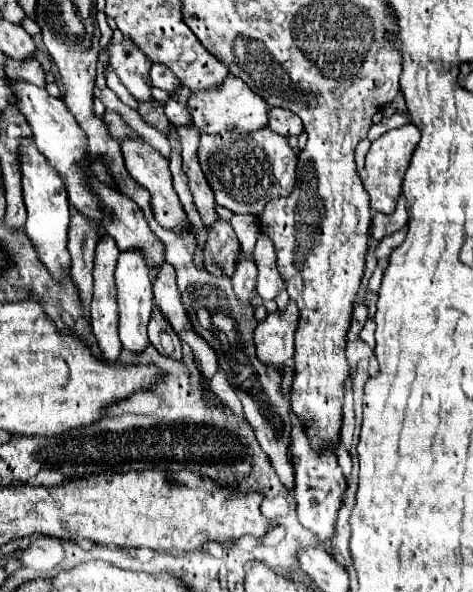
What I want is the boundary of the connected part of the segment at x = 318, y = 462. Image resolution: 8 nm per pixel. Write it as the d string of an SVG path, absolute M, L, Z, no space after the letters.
M291 413L293 431L291 431L291 461L295 461L295 501L297 501L297 519L303 527L313 531L319 541L325 545L327 553L337 557L337 551L331 545L331 537L335 533L335 521L337 513L343 507L343 493L347 489L343 471L337 463L335 453L331 449L323 449L323 453L315 453L309 449L307 435L303 435L303 423Z

